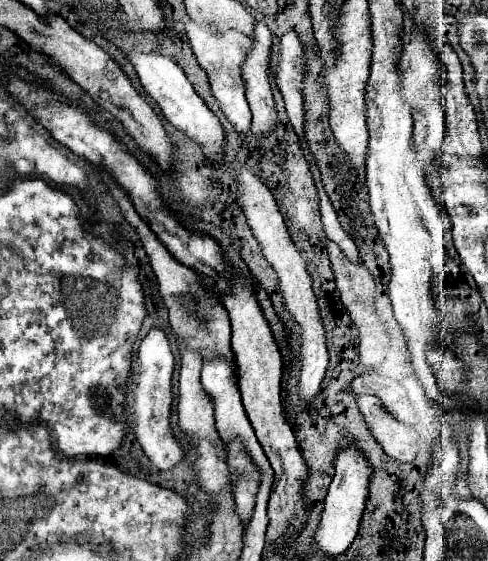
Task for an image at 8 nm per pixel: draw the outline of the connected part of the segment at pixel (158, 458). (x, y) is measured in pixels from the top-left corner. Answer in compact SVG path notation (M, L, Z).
M153 328L139 346L137 370L133 372L135 388L133 388L133 394L129 396L129 402L127 402L127 414L129 414L129 422L133 426L135 438L141 444L145 456L159 470L171 470L183 458L183 450L175 442L175 438L171 434L171 426L169 426L171 402L173 402L173 394L171 394L173 360L175 358L173 358L167 336L163 334L163 330Z

